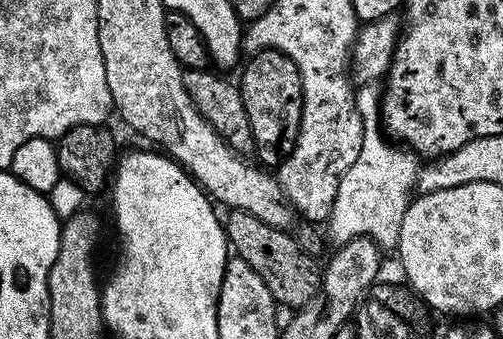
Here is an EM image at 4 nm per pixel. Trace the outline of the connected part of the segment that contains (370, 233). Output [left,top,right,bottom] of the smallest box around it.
[327,84,417,250]

